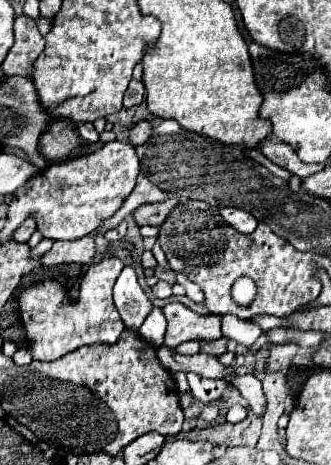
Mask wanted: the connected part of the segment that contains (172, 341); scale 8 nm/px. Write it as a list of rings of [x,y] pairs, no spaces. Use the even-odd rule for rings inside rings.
[[[181,302],[163,306],[163,314],[167,318],[167,334],[163,342],[165,346],[175,348],[187,340],[215,340],[221,336],[221,316],[201,316]]]

